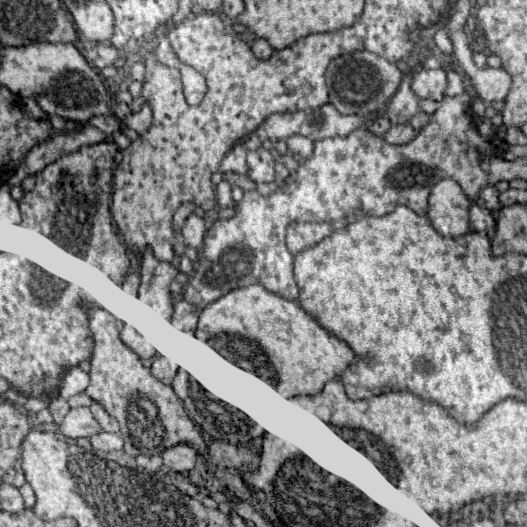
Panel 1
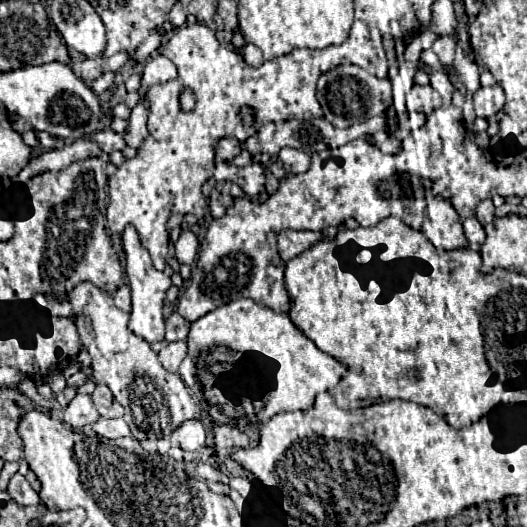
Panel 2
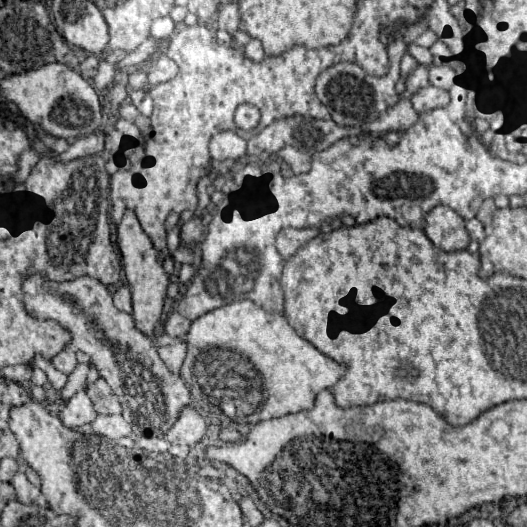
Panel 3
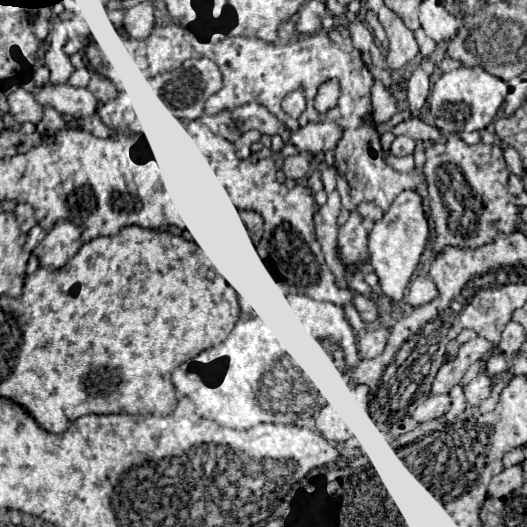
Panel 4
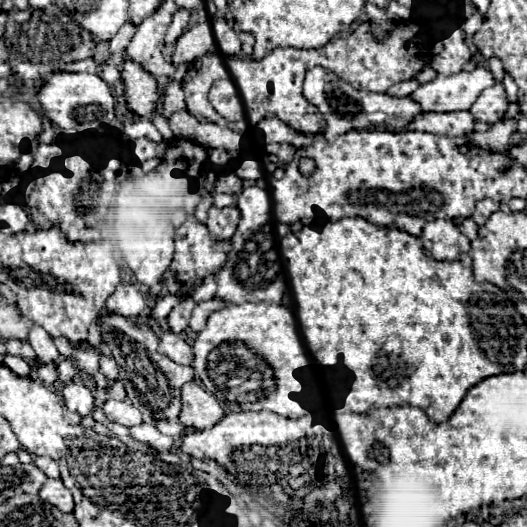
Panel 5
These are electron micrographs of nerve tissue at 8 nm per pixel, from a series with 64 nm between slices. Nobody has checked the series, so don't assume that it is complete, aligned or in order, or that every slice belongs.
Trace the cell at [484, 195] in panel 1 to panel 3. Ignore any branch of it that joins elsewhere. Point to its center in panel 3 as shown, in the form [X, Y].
[485, 214]

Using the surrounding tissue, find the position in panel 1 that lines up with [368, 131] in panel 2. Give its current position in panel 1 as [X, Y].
[377, 116]

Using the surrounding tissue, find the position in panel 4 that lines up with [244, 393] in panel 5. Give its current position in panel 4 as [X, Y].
[290, 403]

